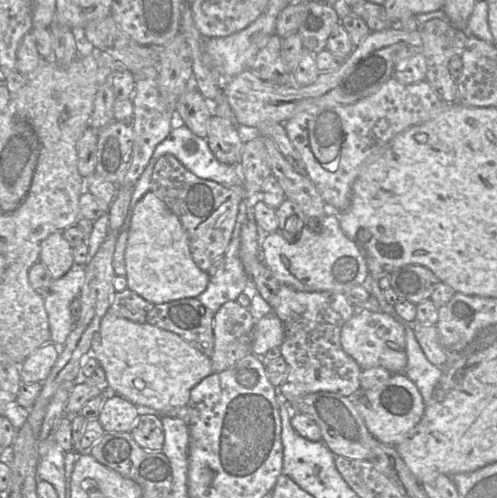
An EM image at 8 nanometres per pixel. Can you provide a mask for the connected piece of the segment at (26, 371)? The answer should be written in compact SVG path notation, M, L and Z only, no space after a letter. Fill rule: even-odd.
M50 340L29 355L20 365L22 384L43 383L58 359L60 347Z

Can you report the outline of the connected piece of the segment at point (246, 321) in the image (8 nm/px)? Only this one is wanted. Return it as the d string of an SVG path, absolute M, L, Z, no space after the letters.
M236 300L220 307L214 314L213 323L213 372L225 371L252 353L254 328L255 320L250 310Z

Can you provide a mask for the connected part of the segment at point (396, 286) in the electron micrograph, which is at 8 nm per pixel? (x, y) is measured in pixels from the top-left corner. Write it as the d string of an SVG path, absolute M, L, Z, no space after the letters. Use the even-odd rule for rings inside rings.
M410 264L392 272L390 282L398 299L419 304L431 297L440 280L427 267Z

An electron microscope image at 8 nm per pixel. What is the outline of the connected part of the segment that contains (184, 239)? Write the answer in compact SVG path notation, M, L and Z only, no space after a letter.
M153 192L136 204L125 250L127 288L148 302L163 304L197 298L208 286L210 276L193 261L188 236L177 216Z

